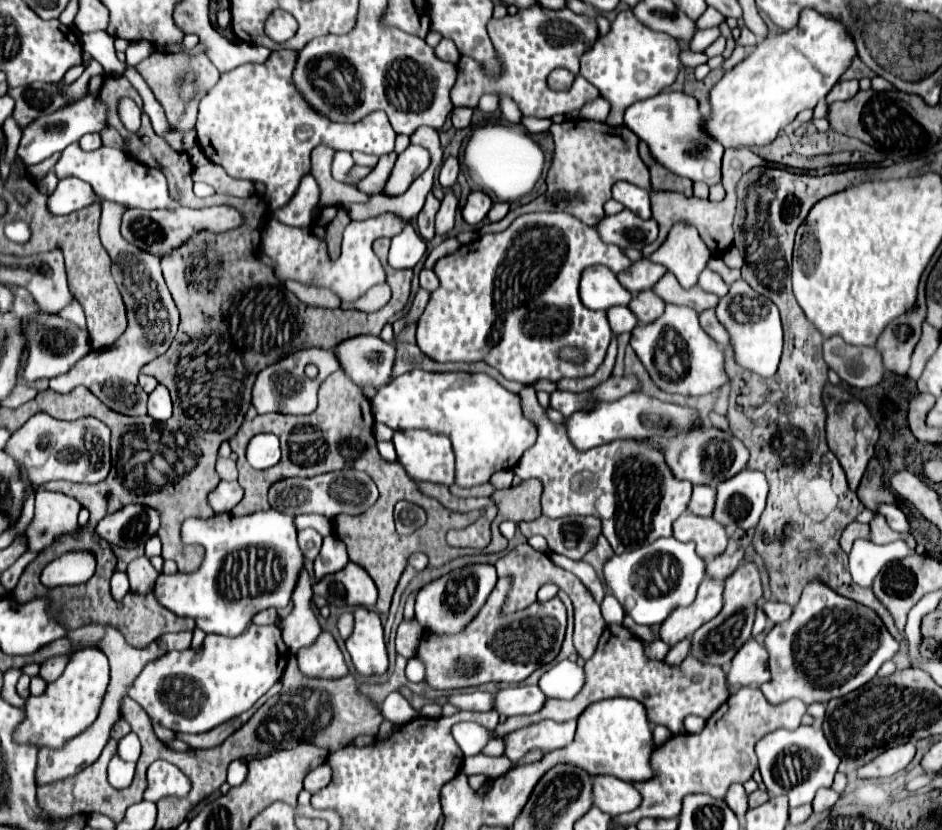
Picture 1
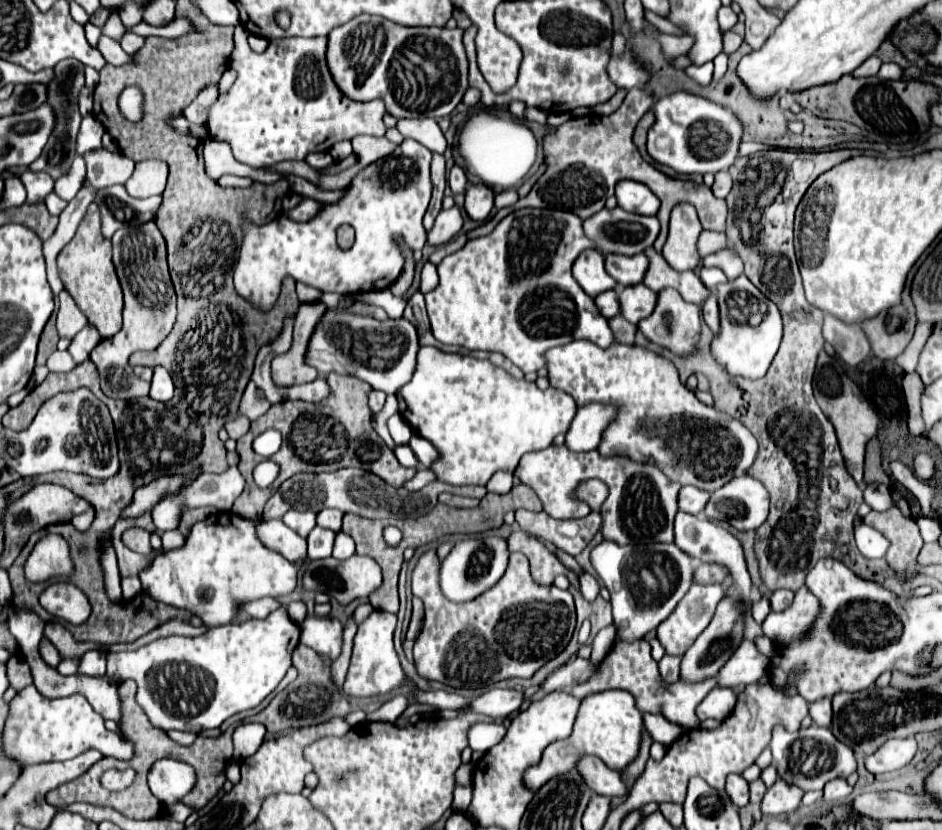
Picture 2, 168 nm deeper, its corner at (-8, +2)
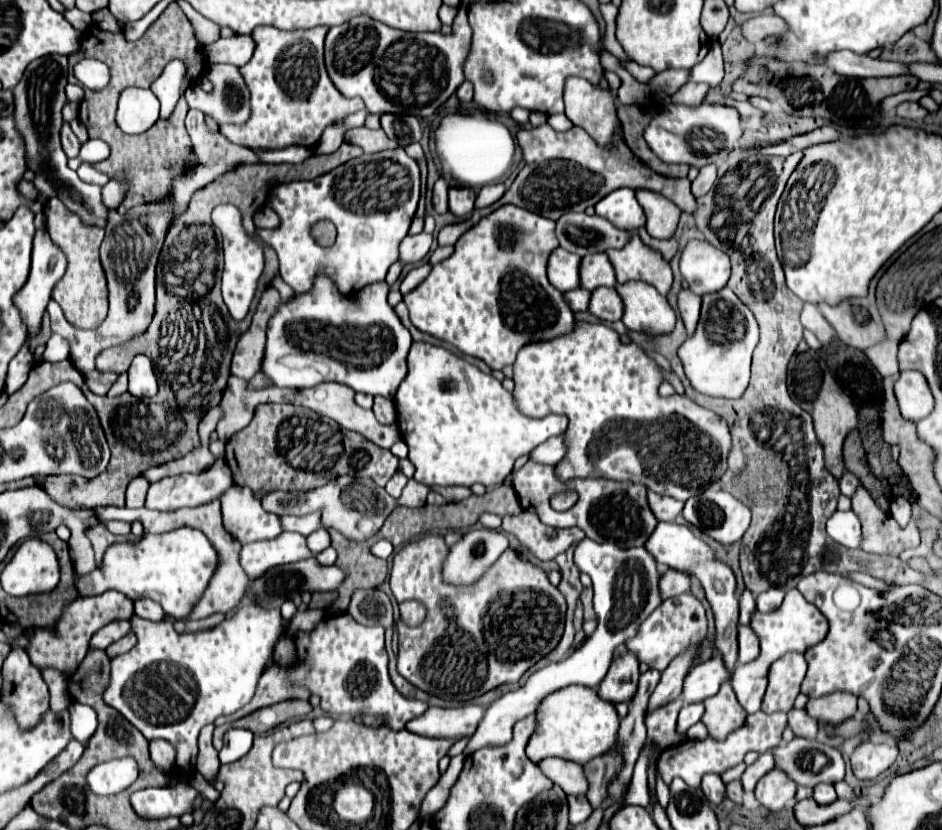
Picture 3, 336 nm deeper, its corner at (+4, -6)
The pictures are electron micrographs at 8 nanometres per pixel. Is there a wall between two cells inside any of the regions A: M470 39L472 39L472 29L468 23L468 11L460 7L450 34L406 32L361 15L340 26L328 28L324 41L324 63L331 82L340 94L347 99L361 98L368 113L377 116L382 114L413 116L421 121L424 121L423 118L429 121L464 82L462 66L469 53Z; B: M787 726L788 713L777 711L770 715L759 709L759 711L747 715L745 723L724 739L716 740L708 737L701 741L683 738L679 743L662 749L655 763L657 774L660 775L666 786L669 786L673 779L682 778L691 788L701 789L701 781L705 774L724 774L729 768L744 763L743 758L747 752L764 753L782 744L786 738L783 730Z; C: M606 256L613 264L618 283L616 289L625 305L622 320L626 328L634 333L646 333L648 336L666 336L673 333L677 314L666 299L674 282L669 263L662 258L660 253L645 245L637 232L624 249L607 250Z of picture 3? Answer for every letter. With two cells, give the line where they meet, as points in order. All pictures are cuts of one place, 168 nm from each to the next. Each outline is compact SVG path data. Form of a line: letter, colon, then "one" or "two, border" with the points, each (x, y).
A: one
B: one
C: two, border (618, 285), (632, 280), (640, 280), (652, 285), (662, 295), (666, 296)

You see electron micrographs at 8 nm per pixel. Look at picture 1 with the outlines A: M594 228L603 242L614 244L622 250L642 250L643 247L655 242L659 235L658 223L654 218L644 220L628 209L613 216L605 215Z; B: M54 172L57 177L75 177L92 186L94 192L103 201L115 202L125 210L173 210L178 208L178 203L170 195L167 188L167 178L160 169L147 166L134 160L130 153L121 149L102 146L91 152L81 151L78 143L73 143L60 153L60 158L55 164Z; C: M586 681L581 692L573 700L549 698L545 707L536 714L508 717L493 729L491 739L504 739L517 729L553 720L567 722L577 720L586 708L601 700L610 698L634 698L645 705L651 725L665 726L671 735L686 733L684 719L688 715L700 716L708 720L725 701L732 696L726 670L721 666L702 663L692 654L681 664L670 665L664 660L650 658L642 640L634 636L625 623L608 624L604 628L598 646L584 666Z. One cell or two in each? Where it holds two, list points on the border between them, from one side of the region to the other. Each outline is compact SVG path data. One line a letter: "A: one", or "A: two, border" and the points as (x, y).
A: one
B: one
C: one

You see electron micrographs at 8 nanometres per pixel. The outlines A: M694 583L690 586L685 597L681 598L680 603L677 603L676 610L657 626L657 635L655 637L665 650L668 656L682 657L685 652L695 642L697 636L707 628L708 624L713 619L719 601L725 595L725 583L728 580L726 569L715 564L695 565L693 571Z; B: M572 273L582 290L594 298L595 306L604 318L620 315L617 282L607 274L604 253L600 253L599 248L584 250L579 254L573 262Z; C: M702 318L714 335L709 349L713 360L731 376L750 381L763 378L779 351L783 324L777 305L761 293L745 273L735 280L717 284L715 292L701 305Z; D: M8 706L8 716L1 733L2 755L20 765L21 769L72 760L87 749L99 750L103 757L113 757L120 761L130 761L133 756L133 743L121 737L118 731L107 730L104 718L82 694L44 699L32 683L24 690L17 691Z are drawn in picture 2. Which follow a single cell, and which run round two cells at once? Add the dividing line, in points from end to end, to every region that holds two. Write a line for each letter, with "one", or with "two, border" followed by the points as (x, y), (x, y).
A: two, border (694, 583), (716, 582), (724, 584)
B: two, border (615, 289), (606, 289), (593, 297)
C: two, border (715, 292), (719, 317), (719, 327), (715, 335)
D: one

